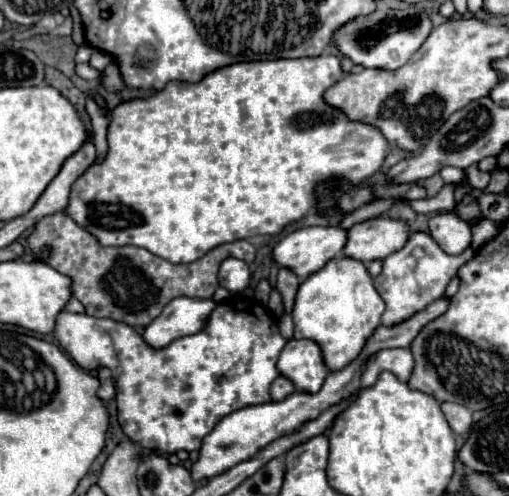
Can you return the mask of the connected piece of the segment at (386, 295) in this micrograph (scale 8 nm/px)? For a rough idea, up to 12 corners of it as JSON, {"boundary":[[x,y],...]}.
{"boundary":[[413,232],[383,260],[381,322],[399,324],[441,298],[473,248],[449,256]]}

